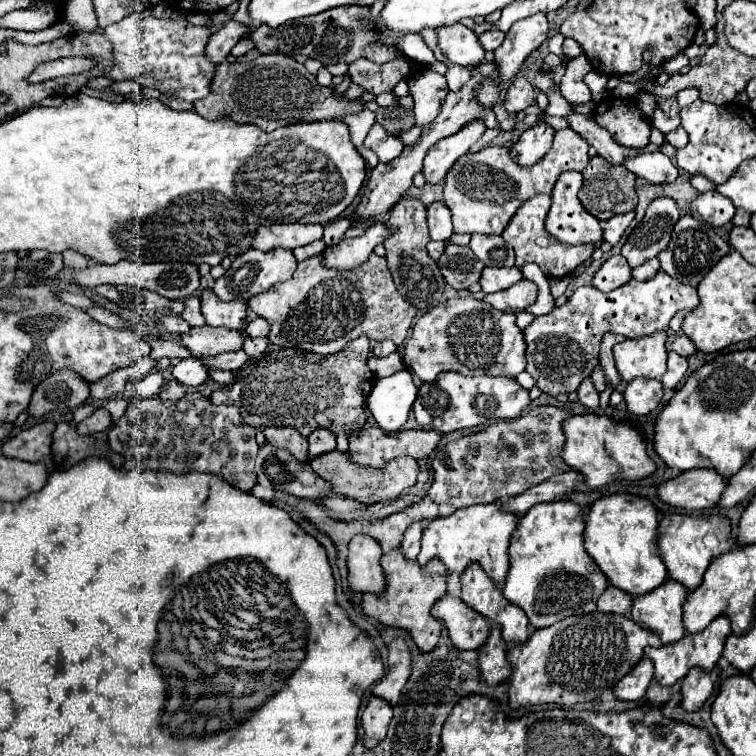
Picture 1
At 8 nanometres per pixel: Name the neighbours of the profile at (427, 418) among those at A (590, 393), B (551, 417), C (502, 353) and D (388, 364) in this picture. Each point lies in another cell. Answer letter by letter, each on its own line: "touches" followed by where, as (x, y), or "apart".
A: apart
B: touches (505, 419)
C: touches (468, 375)
D: apart

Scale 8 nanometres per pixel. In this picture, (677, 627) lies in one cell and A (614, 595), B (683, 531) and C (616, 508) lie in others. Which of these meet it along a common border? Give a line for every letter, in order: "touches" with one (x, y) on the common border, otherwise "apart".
A: touches (632, 606)
B: touches (679, 583)
C: touches (651, 589)

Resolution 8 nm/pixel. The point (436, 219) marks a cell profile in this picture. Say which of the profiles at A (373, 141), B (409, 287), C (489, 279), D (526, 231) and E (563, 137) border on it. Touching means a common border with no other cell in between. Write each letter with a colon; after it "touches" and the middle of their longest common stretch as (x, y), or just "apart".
A: apart
B: touches (427, 223)
C: apart
D: apart
E: touches (451, 216)

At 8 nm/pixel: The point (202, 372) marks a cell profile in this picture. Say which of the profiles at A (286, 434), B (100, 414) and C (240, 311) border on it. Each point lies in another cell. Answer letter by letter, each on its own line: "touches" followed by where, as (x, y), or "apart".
A: apart
B: apart
C: apart

